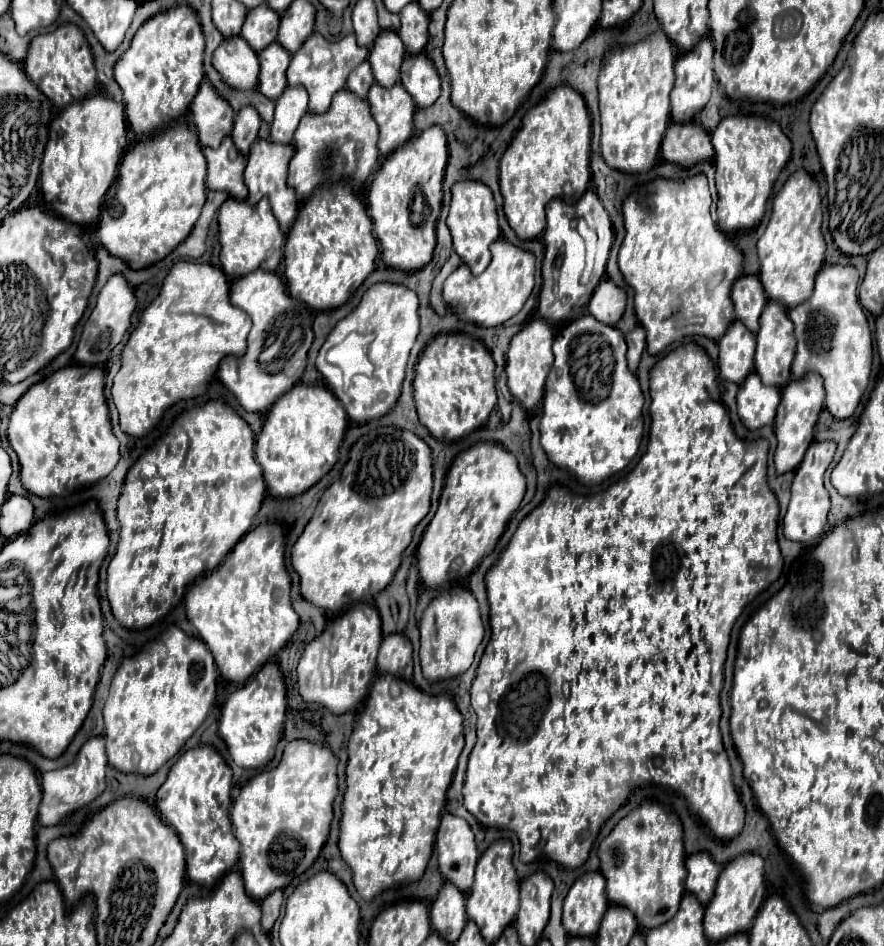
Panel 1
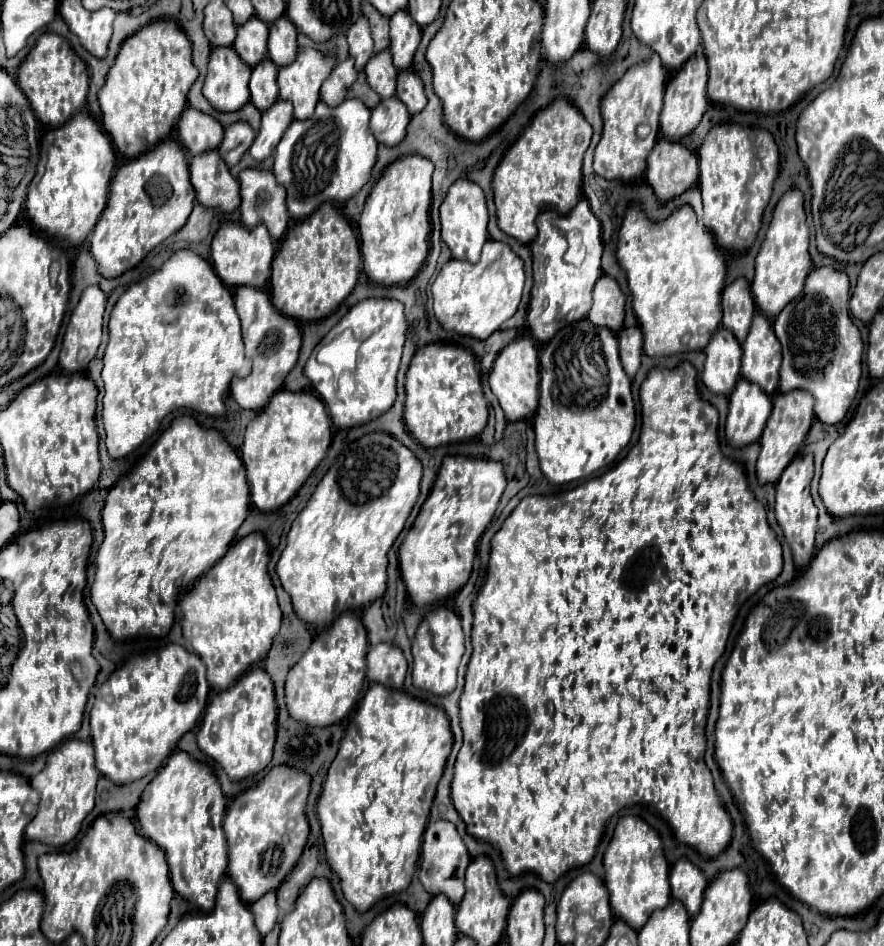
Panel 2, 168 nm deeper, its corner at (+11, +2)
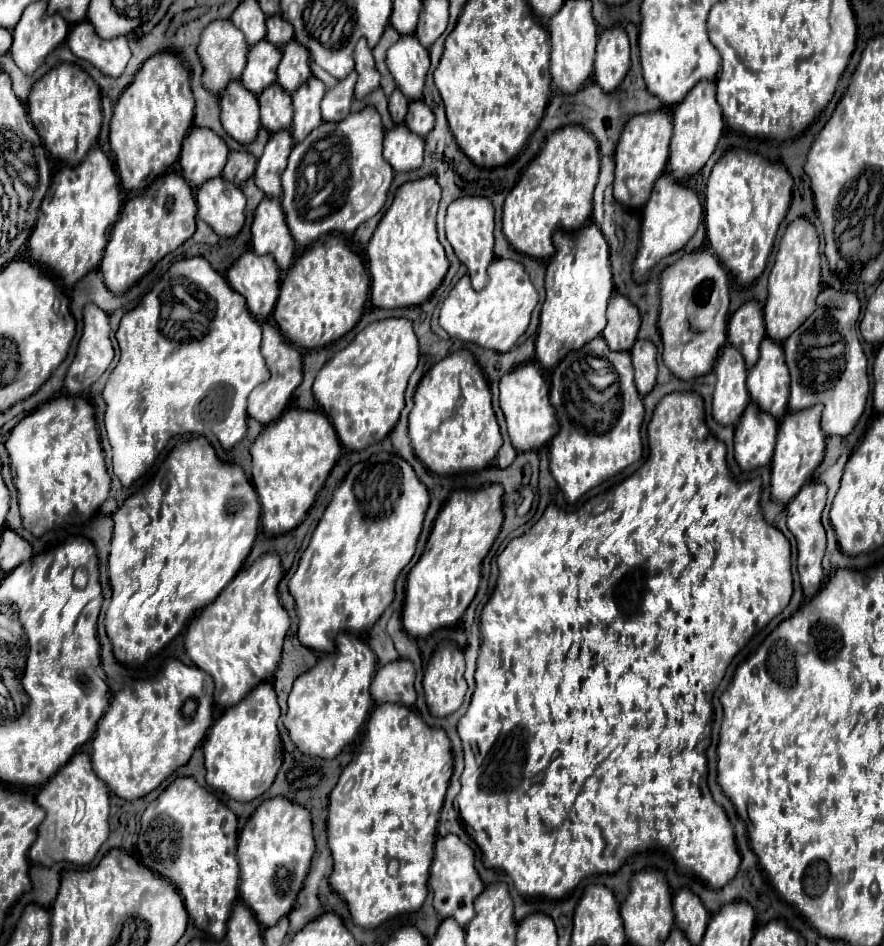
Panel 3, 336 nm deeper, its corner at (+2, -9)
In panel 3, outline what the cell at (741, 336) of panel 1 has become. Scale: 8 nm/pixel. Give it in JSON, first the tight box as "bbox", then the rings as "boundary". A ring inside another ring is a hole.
{"bbox":[712,346,750,424],"boundary":[[[724,346],[718,362],[716,362],[716,386],[714,386],[714,402],[712,414],[714,420],[720,424],[736,424],[742,416],[744,408],[750,402],[748,388],[746,388],[746,362],[738,348]]]}

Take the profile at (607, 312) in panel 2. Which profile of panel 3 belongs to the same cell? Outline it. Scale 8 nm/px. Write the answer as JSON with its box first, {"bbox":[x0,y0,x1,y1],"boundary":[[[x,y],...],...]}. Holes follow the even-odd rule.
{"bbox":[602,294,640,350],"boundary":[[[612,294],[608,302],[608,324],[602,332],[612,350],[630,350],[640,328],[638,308],[622,294]]]}

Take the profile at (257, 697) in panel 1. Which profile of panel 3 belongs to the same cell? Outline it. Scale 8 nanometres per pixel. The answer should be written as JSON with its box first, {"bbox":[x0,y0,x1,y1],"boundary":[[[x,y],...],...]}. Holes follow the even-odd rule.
{"bbox":[202,682,282,802],"boundary":[[[270,682],[258,684],[240,704],[228,708],[210,728],[202,746],[206,758],[206,782],[214,790],[238,802],[262,796],[274,782],[282,764],[282,740],[278,732],[280,706]]]}

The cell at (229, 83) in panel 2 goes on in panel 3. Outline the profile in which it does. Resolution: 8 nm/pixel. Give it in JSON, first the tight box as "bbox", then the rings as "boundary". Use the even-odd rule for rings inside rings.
{"bbox":[220,80,260,144],"boundary":[[[234,80],[226,86],[220,96],[220,120],[224,130],[238,142],[248,144],[256,138],[260,130],[260,116],[258,116],[258,96],[248,92],[240,80]]]}

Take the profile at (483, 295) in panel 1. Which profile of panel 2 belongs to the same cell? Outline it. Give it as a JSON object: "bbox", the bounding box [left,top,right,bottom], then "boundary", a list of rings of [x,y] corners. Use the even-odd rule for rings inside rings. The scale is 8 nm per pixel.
{"bbox":[431,239,525,339],"boundary":[[[489,239],[483,245],[481,259],[473,265],[469,261],[451,259],[439,271],[431,285],[433,313],[445,331],[455,331],[473,339],[487,339],[499,331],[501,323],[515,315],[525,285],[523,261],[507,243]]]}

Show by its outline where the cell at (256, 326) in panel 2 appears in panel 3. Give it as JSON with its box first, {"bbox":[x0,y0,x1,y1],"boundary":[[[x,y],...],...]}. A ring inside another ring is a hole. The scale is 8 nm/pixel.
{"bbox":[248,322,302,424],"boundary":[[[260,322],[260,330],[262,330],[262,356],[268,364],[268,370],[272,372],[270,380],[256,386],[252,390],[252,394],[248,396],[248,416],[258,420],[260,424],[270,424],[274,420],[280,418],[280,414],[286,410],[292,392],[296,390],[296,386],[302,382],[302,354],[300,350],[286,342],[284,336],[280,334],[280,330],[268,322]]]}

